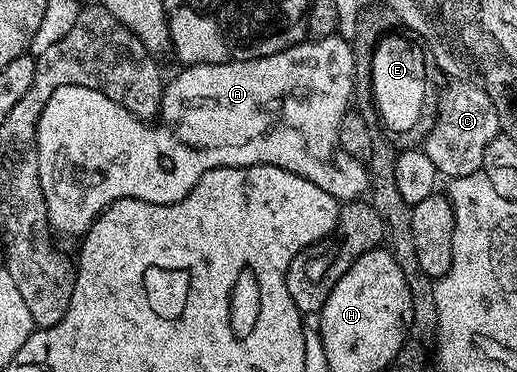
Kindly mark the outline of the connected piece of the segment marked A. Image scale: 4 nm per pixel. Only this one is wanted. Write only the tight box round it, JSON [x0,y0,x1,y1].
[37,33,369,235]

